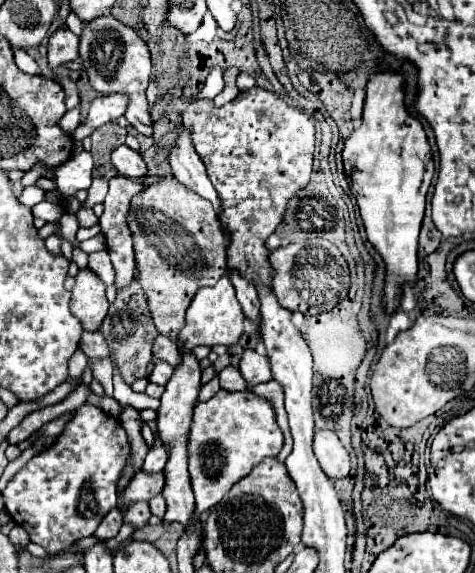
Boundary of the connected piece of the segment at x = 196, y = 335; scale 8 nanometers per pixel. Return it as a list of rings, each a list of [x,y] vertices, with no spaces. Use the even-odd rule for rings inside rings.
[[[223,276],[215,286],[199,288],[197,294],[193,296],[193,302],[187,310],[185,328],[179,332],[179,344],[183,350],[189,350],[189,348],[195,348],[201,344],[205,344],[205,346],[215,346],[215,344],[233,346],[239,342],[239,338],[243,334],[243,318],[245,318],[245,314],[241,312],[241,306],[237,302],[235,288],[229,282],[229,278]]]

